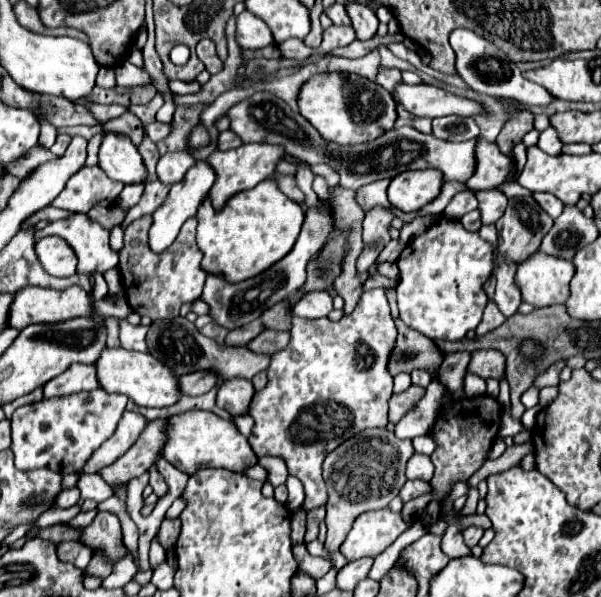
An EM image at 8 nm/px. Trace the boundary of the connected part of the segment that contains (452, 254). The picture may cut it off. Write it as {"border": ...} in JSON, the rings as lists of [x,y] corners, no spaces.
{"border":[[[445,216],[437,218],[431,228],[421,236],[413,238],[401,252],[397,266],[401,270],[401,280],[397,286],[397,304],[401,320],[425,334],[431,340],[461,340],[469,330],[477,328],[481,322],[483,308],[487,306],[487,296],[483,292],[485,280],[493,272],[493,250],[477,232],[469,232],[461,226],[459,220],[449,220]]]}

